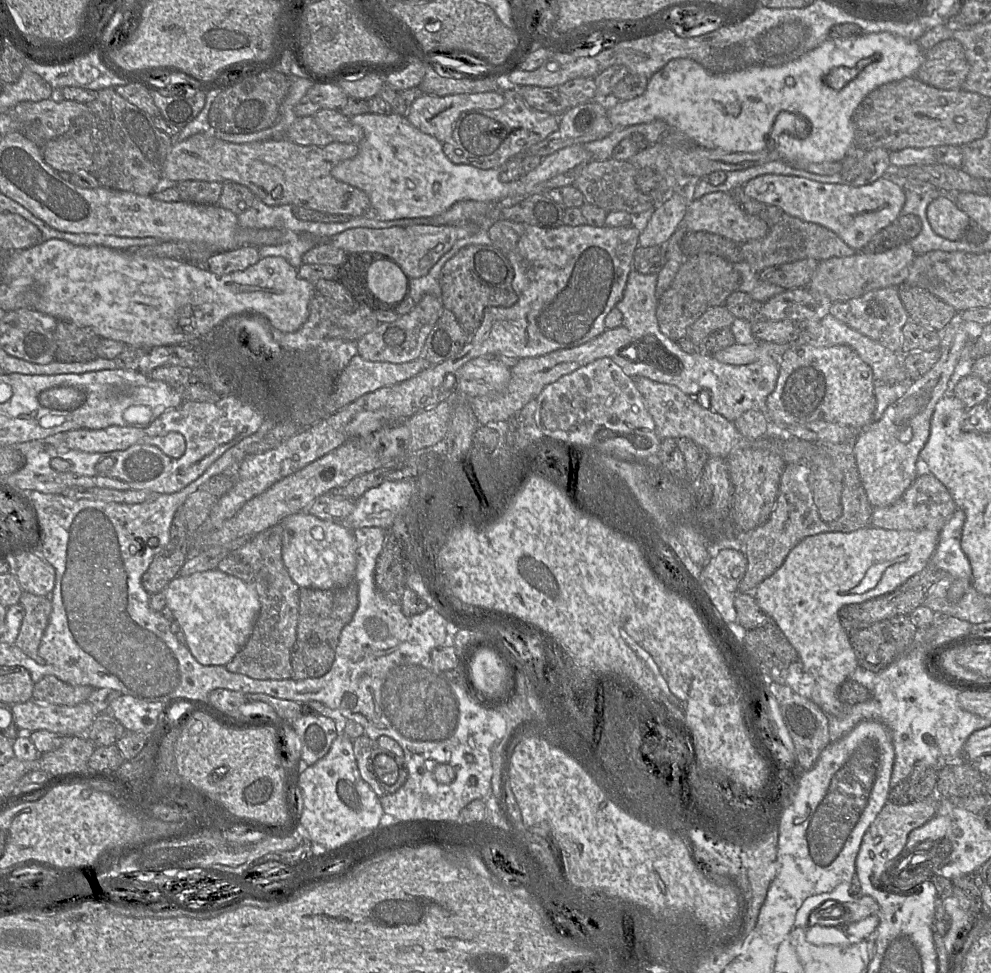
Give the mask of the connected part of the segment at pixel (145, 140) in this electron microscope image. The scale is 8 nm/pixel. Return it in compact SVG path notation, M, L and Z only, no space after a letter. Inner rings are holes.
M114 87L101 89L97 98L86 104L86 111L74 118L66 134L73 138L92 157L90 173L100 186L129 191L139 195L151 195L162 177L166 157L173 145L173 137L159 130L153 117L133 105L114 90Z

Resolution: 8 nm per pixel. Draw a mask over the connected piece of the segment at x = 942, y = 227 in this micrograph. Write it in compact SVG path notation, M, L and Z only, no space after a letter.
M941 194L927 208L928 221L933 231L949 240L962 239L971 218L961 210L952 194Z

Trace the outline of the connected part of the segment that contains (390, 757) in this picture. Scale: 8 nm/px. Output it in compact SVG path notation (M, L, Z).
M377 740L373 741L370 771L386 794L396 792L408 777L405 760L379 747Z

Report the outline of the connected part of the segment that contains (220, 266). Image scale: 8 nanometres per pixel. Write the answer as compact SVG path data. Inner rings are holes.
M242 246L238 249L217 252L206 262L205 267L214 274L227 275L242 271L260 259L258 247Z

